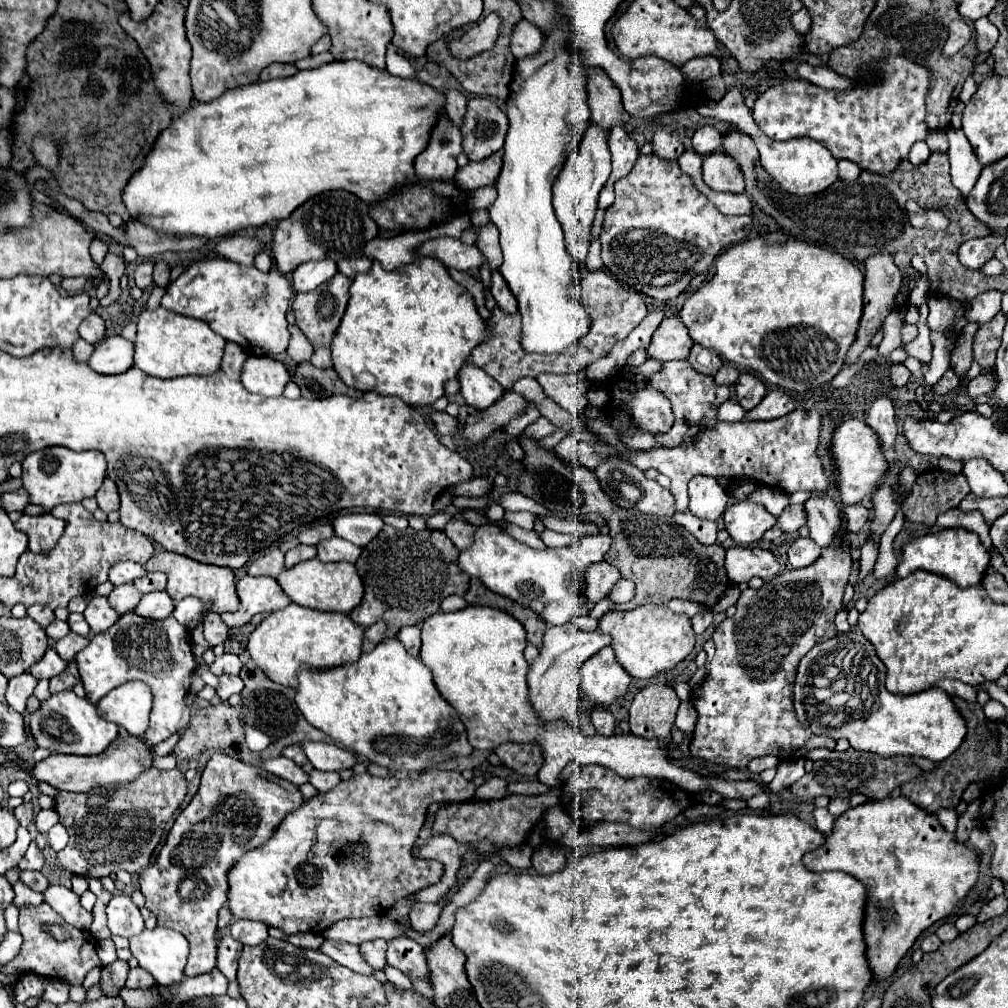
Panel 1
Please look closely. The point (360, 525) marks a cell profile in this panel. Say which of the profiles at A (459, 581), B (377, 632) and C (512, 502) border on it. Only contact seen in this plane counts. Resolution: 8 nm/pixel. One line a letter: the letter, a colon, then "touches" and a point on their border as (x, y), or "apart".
A: touches (374, 537)
B: apart
C: apart

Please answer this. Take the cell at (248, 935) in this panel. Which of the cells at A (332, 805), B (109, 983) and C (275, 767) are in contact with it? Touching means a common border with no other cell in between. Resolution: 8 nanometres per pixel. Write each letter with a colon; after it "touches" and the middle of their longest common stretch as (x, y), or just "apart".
A: touches (252, 920)
B: apart
C: apart

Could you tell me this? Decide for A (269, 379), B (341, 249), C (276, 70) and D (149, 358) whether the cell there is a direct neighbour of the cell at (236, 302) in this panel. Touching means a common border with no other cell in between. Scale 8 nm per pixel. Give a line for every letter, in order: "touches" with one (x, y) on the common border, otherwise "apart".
A: touches (263, 355)
B: touches (282, 273)
C: apart
D: touches (197, 319)

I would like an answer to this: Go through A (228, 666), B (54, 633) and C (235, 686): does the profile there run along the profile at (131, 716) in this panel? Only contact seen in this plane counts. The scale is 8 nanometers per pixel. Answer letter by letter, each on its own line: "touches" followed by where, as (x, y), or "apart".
A: apart
B: apart
C: apart

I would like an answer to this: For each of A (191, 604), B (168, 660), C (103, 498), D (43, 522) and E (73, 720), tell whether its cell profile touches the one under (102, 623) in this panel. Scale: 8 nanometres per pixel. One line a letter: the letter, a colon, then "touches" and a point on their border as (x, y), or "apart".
A: apart
B: touches (107, 628)
C: apart
D: apart
E: apart

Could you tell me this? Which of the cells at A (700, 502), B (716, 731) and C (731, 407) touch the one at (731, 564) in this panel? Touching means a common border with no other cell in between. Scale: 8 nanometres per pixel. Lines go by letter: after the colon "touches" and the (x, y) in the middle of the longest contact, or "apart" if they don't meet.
A: apart
B: touches (773, 576)
C: apart

